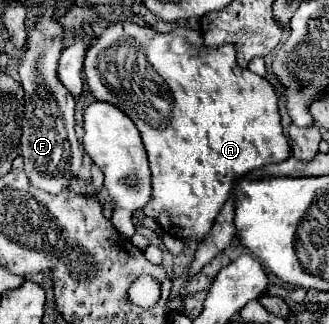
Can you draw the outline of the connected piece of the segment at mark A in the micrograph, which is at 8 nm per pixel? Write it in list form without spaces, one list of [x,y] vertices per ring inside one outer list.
[[[113,23],[101,33],[101,37],[97,37],[97,43],[87,51],[87,55],[85,55],[85,75],[87,75],[87,85],[89,85],[91,95],[97,101],[107,101],[107,103],[115,105],[117,109],[121,109],[127,117],[133,119],[133,123],[137,125],[137,129],[141,133],[141,139],[143,139],[147,155],[149,155],[151,177],[153,177],[153,181],[151,181],[153,183],[153,199],[149,201],[149,205],[145,205],[143,213],[147,217],[153,217],[163,227],[165,233],[169,233],[169,235],[173,235],[177,239],[201,241],[209,233],[211,225],[215,223],[215,217],[221,211],[221,205],[227,201],[233,181],[237,177],[247,175],[247,173],[251,173],[255,169],[261,169],[265,165],[285,161],[291,155],[291,147],[287,143],[287,137],[281,131],[279,99],[277,99],[277,93],[275,93],[273,85],[265,77],[259,77],[259,75],[251,73],[249,69],[239,67],[237,61],[235,61],[235,47],[231,43],[223,45],[223,47],[207,49],[207,47],[204,47],[200,31],[192,30],[191,32],[195,32],[195,34],[189,34],[189,31],[191,29],[182,27],[163,35],[163,33],[157,33],[157,31],[149,29],[149,27],[139,27],[135,23]]]

